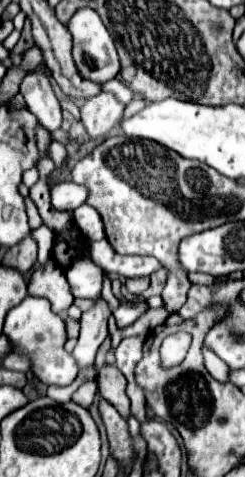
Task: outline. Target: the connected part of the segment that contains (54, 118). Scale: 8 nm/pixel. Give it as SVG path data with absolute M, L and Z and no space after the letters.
M45 67L35 69L31 75L27 75L19 91L27 103L27 109L39 119L39 123L47 131L53 133L61 127L61 107L53 93L51 79L45 75Z

